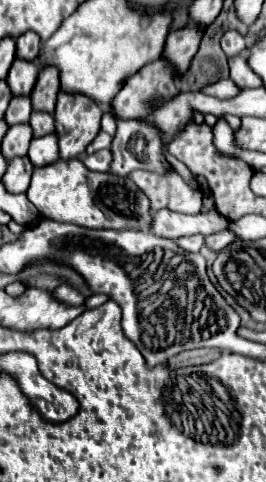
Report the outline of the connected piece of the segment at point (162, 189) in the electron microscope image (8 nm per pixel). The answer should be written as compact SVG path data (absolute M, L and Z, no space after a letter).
M168 166L164 174L136 170L128 174L136 182L136 186L150 198L150 210L156 212L160 208L168 208L184 214L198 214L202 210L202 192L200 188L192 188L174 166Z

